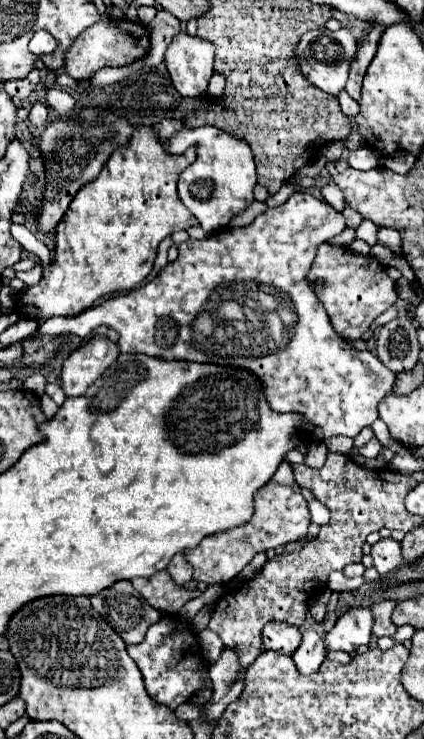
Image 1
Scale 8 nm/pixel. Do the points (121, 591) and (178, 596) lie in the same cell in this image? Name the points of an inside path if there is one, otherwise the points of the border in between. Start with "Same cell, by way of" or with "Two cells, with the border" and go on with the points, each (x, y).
Two cells, with the border (130, 580), (133, 587), (140, 593), (140, 596), (143, 596), (144, 600), (149, 602), (149, 605), (158, 609), (162, 614)

